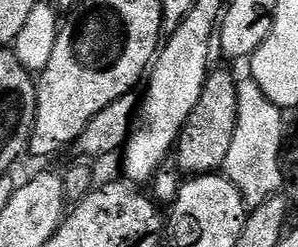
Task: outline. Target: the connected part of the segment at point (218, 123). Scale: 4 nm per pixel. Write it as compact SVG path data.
M212 69L205 80L205 88L201 88L201 100L197 100L197 108L183 125L177 143L177 161L180 171L187 176L214 174L222 171L225 156L229 156L229 147L233 145L233 134L237 132L239 119L239 83L236 75L227 70Z

